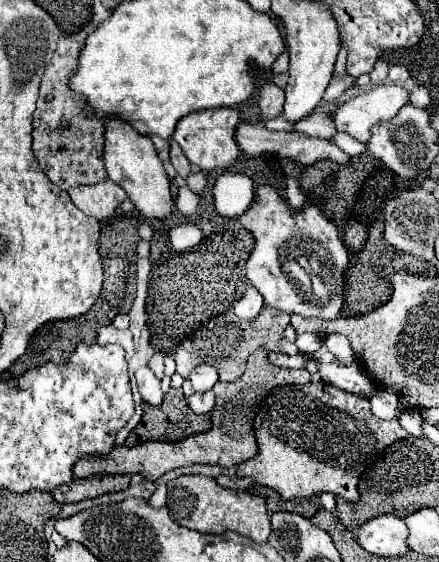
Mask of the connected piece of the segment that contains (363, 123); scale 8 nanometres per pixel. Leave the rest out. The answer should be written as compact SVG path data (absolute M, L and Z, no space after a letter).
M396 84L376 86L344 104L338 104L332 114L334 126L338 132L346 132L358 142L366 142L370 138L370 128L376 122L392 120L408 102L408 96L408 90Z

